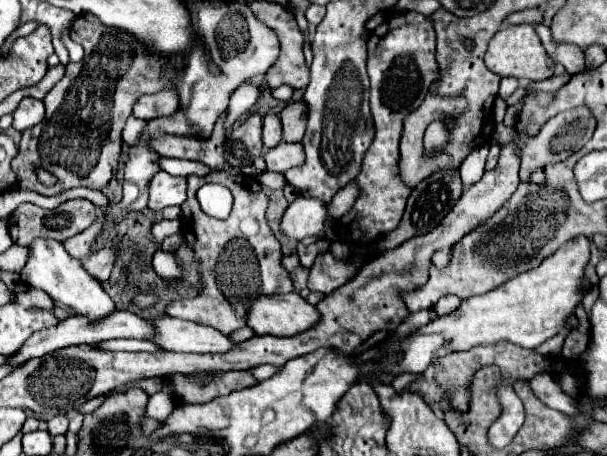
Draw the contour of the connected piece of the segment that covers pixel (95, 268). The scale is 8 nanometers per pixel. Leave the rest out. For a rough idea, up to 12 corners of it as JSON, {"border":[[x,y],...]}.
{"border":[[114,249],[92,251],[82,265],[98,281],[110,277]]}

